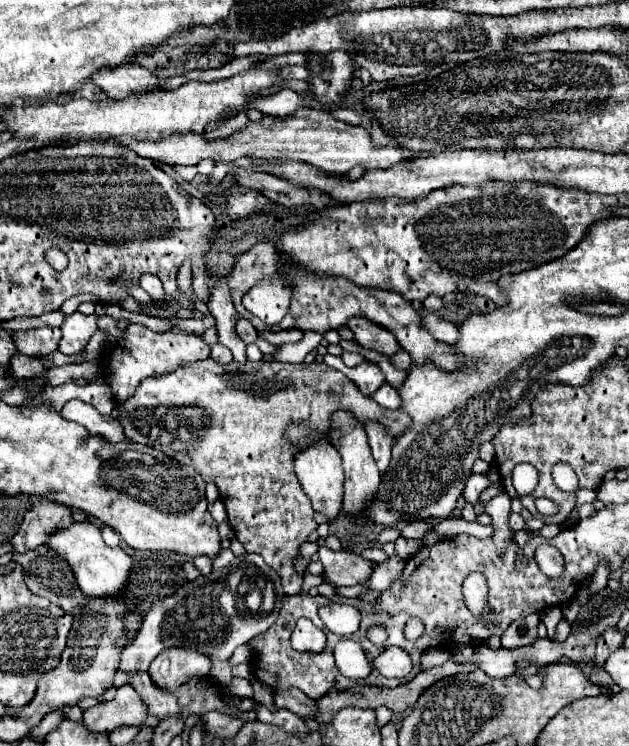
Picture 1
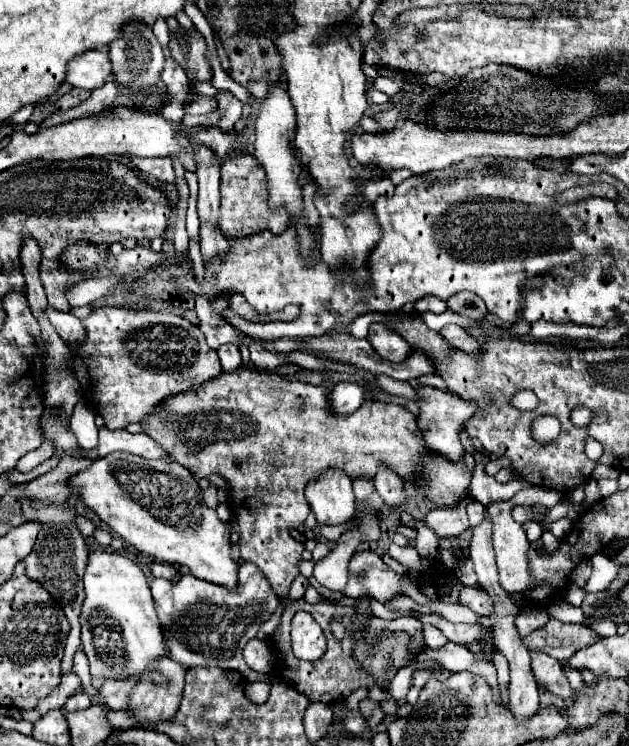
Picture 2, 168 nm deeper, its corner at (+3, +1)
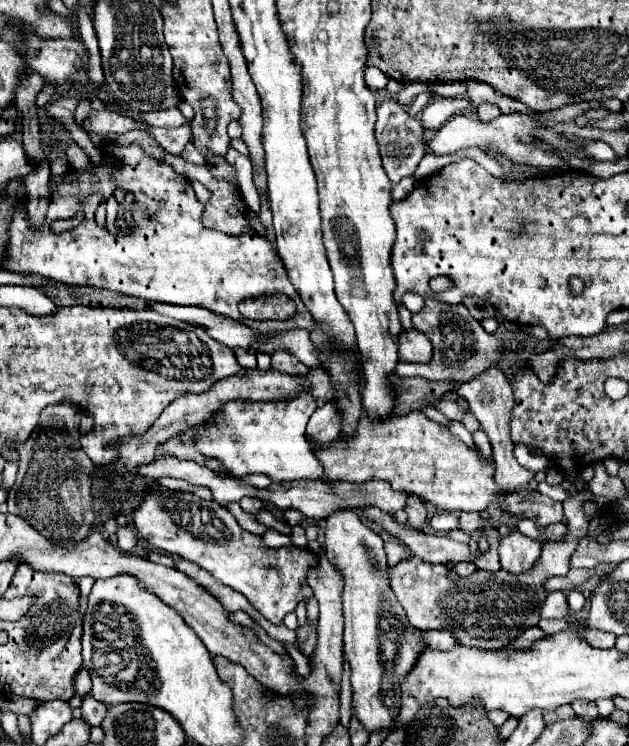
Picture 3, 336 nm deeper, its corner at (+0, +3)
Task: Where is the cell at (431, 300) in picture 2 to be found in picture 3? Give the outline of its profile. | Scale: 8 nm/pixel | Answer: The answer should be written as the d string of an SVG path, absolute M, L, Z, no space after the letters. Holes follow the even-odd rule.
M405 293L403 295L403 301L401 301L411 313L419 313L423 309L423 297L421 295L415 295L415 293Z

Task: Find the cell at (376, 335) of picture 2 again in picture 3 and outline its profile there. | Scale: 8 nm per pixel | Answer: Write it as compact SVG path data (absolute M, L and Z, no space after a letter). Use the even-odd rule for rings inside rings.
M403 331L399 337L399 357L405 363L427 363L431 361L431 341L419 331Z

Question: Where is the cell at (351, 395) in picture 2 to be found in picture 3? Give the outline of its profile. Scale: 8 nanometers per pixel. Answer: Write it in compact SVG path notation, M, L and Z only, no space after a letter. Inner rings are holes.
M331 401L331 403L325 403L325 407L315 409L315 413L307 423L305 437L311 443L311 449L315 451L335 441L339 437L339 429L341 429L341 417L335 403Z

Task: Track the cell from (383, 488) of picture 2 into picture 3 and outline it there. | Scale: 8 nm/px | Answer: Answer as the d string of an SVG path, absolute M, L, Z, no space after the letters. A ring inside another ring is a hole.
M411 497L405 511L409 515L409 525L411 527L415 527L415 529L425 529L427 527L427 509L417 497Z

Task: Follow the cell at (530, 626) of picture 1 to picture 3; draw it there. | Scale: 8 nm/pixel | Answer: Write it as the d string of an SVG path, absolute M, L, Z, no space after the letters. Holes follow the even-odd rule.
M575 701L571 707L573 707L575 713L577 713L581 719L585 719L585 721L593 721L593 719L599 717L597 705L591 705L591 703L587 703L587 701Z

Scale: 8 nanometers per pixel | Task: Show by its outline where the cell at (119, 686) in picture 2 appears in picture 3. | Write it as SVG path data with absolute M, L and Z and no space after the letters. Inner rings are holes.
M87 695L83 699L81 711L83 711L83 721L87 721L89 727L97 727L97 725L101 725L103 717L107 715L107 705L103 705L103 703L95 701L91 695Z

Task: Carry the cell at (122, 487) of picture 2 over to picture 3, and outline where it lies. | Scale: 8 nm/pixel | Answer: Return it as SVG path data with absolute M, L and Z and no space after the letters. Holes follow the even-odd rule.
M153 483L153 489L133 513L133 519L145 543L209 571L223 585L243 593L275 625L281 625L287 613L295 611L301 601L309 601L313 595L307 585L307 569L319 563L315 553L293 543L279 549L267 547L261 537L241 529L235 517L215 501L201 501L193 493L169 491Z

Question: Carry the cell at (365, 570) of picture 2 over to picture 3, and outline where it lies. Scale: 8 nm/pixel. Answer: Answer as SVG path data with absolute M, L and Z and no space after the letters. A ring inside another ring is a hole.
M569 497L565 505L565 521L569 533L563 541L549 541L543 543L543 553L531 569L533 573L523 573L515 577L503 569L491 573L483 569L475 569L469 577L459 581L451 581L447 575L445 565L435 565L423 561L419 557L411 557L395 567L389 569L391 575L391 589L395 591L399 603L403 605L409 623L415 629L447 629L455 633L455 639L461 645L479 647L479 649L503 649L513 639L523 633L523 629L537 627L539 623L539 609L547 599L547 589L543 589L543 581L553 575L567 575L569 559L575 551L581 537L587 535L589 519L583 513L583 499Z

